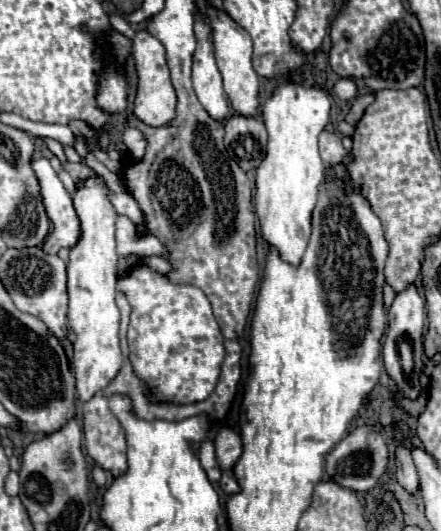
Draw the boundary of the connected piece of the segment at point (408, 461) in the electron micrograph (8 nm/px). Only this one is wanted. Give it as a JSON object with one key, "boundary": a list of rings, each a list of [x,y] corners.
{"boundary":[[[396,448],[396,478],[400,486],[410,494],[416,496],[418,492],[418,472],[412,462],[412,454],[408,448]]]}

